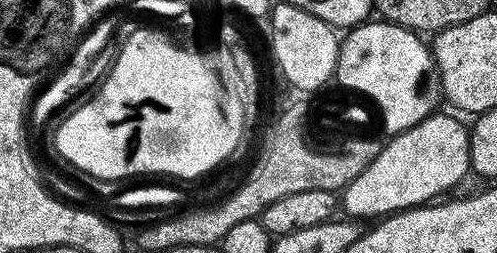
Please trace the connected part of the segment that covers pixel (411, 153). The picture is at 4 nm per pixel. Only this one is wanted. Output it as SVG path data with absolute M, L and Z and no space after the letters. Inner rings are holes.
M434 113L428 115L423 121L419 121L411 129L394 134L388 144L382 146L379 157L371 161L371 165L355 179L351 181L340 196L339 203L346 216L357 221L365 219L376 220L378 217L388 217L394 213L409 210L410 207L420 207L436 200L444 191L449 191L461 178L470 174L469 165L469 138L471 131L456 119L458 116L441 115Z

